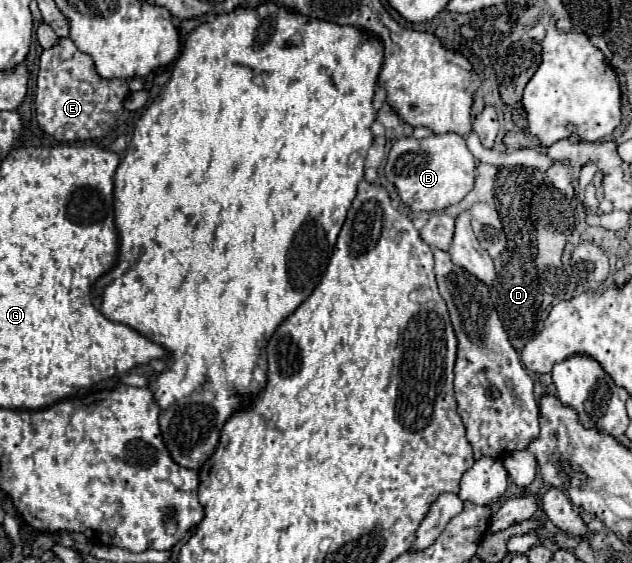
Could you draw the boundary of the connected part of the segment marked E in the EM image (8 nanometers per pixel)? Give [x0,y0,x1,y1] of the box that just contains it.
[35,39,129,143]

